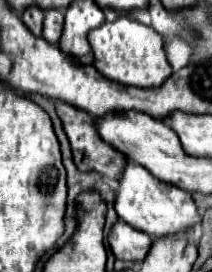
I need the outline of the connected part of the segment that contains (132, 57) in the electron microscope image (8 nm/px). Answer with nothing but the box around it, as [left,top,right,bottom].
[88,18,172,88]

